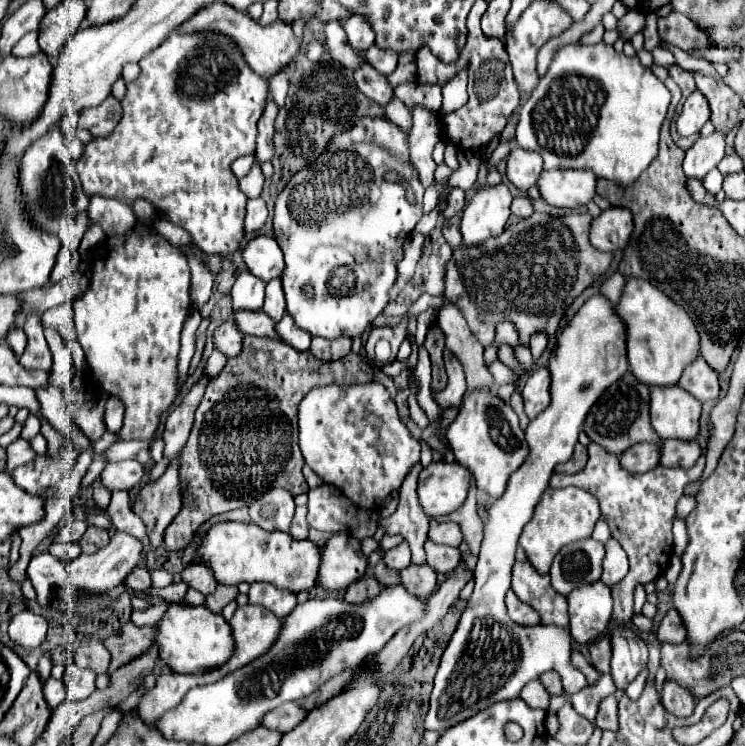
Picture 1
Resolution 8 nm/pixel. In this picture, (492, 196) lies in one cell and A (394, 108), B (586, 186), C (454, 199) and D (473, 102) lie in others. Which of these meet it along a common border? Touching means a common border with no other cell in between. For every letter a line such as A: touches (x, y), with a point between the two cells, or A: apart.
A: apart
B: apart
C: touches (462, 207)
D: apart

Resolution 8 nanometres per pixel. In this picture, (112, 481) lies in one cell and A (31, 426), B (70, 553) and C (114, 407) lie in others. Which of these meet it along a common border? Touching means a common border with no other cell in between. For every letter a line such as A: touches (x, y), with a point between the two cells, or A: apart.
A: apart
B: apart
C: apart

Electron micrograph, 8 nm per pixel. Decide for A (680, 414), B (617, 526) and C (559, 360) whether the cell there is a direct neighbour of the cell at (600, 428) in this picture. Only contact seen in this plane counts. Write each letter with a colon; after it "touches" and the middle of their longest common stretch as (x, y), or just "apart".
A: touches (650, 415)
B: touches (605, 448)
C: touches (599, 398)

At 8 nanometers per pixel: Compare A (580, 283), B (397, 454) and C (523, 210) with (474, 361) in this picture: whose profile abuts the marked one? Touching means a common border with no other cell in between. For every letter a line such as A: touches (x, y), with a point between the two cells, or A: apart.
A: touches (468, 325)
B: apart
C: apart

